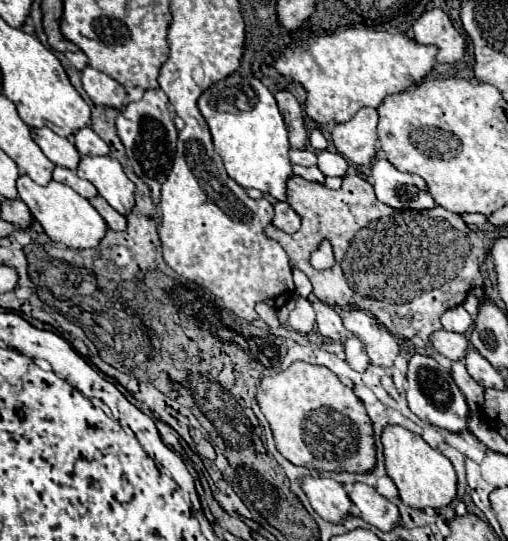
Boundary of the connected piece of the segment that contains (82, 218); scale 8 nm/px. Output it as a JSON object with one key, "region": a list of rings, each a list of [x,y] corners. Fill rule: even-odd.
{"region":[[[19,176],[17,190],[19,198],[29,206],[31,214],[53,242],[61,242],[69,248],[95,248],[105,238],[107,224],[101,218],[101,214],[91,206],[87,198],[79,196],[69,186],[59,184],[55,180],[51,180],[47,186],[39,186],[29,176]]]}

